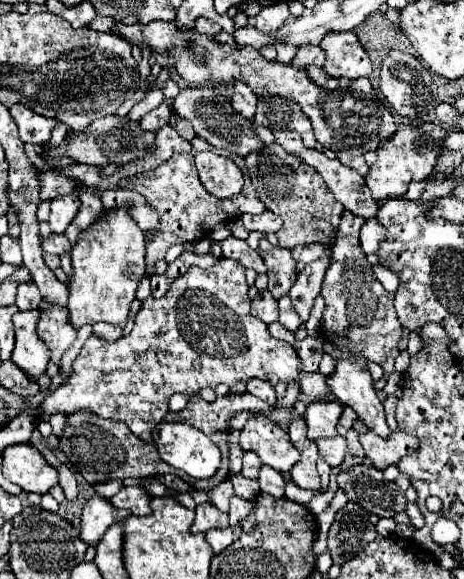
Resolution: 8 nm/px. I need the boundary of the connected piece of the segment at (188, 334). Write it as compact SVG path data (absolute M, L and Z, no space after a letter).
M221 258L219 264L213 266L209 272L201 270L199 266L191 266L185 274L177 276L169 284L169 290L161 298L149 296L147 300L143 300L141 310L135 316L135 326L127 336L121 336L115 342L105 342L97 334L91 334L77 360L73 362L71 378L43 400L41 418L47 420L53 412L71 414L77 410L89 410L105 418L127 422L131 432L147 442L151 438L151 430L169 412L169 398L173 394L193 396L205 386L217 388L217 384L231 386L237 380L261 378L271 382L273 386L277 382L299 380L299 386L307 396L323 398L329 392L325 376L321 372L301 372L299 358L293 346L273 338L267 330L267 324L255 318L249 308L251 298L249 286L245 282L243 264L239 264L237 260Z

